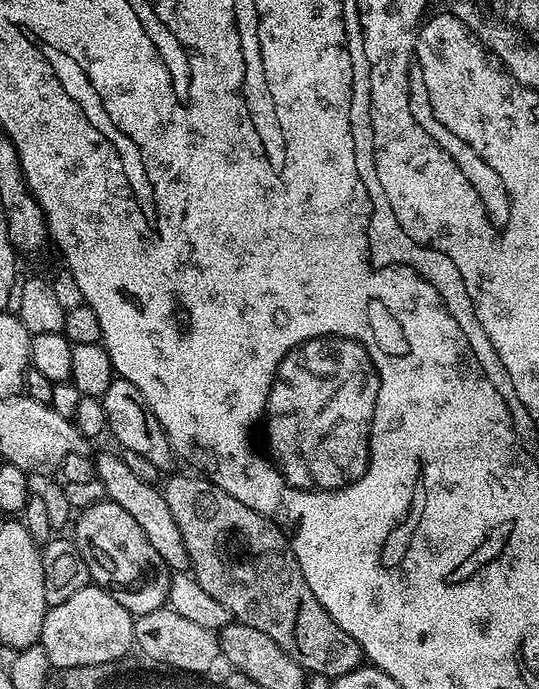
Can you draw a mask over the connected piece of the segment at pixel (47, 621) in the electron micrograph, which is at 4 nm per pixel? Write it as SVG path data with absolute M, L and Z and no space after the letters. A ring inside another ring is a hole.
M89 586L66 602L51 605L42 622L39 644L53 669L70 666L94 666L122 659L133 651L133 615L125 610L105 588Z

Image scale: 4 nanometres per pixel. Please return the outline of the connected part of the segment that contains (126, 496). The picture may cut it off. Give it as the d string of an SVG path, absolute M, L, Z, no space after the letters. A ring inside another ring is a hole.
M104 452L100 457L96 456L94 461L95 479L102 482L105 497L113 500L118 506L122 506L122 510L126 510L126 514L130 514L130 518L134 518L134 522L142 526L147 540L150 541L150 546L154 546L158 554L162 556L162 562L176 566L177 571L188 572L186 546L180 540L178 526L170 515L170 506L166 506L163 491L157 485L147 484L142 482L142 478L137 478L134 470L126 466L123 455L115 456L112 452Z

